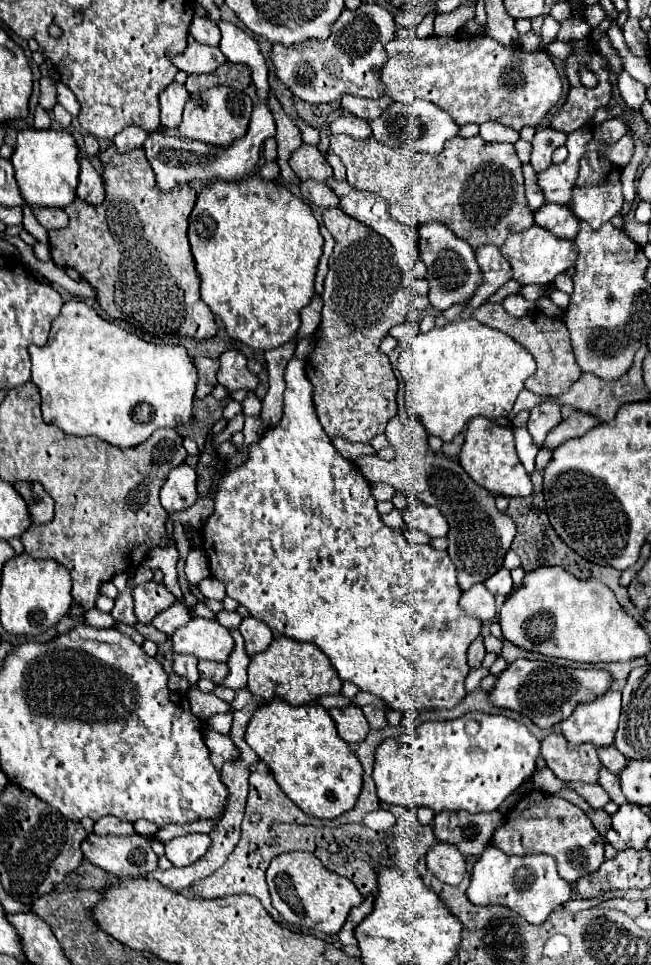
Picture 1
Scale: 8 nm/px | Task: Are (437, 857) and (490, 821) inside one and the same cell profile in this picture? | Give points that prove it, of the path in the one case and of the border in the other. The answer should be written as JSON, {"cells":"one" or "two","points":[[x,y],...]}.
{"cells":"two","points":[[437,841],[454,844],[454,846],[456,846],[456,848],[460,850],[460,852],[462,852],[462,854],[465,857]]}

